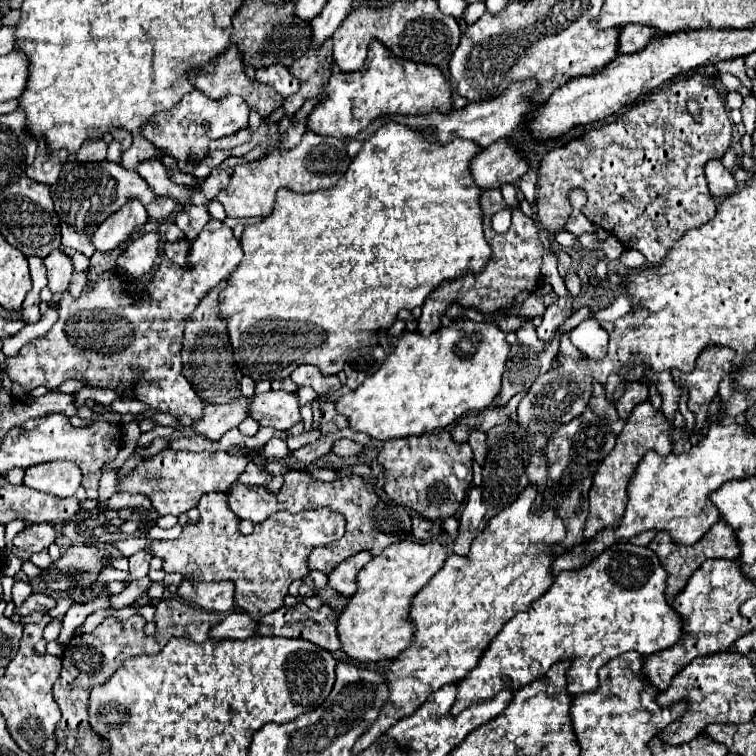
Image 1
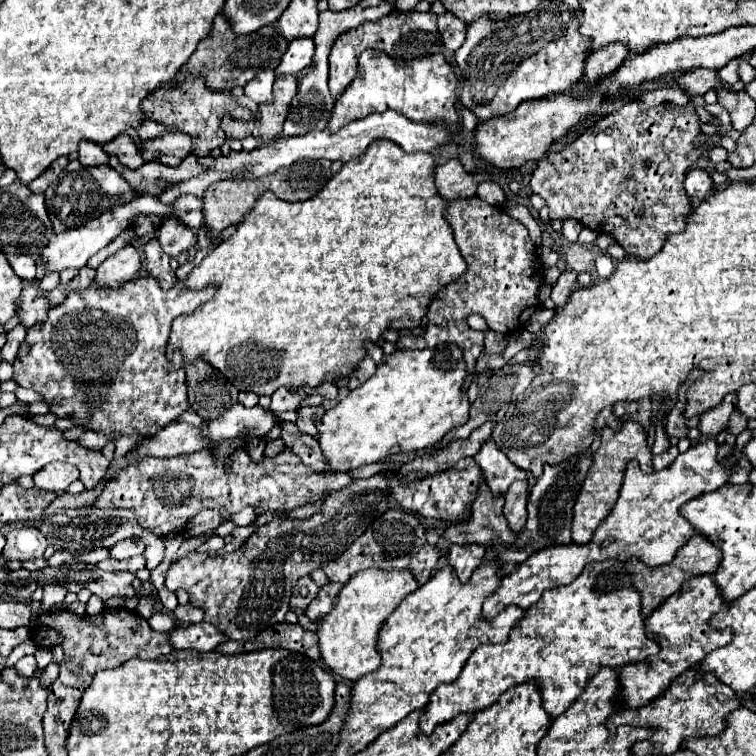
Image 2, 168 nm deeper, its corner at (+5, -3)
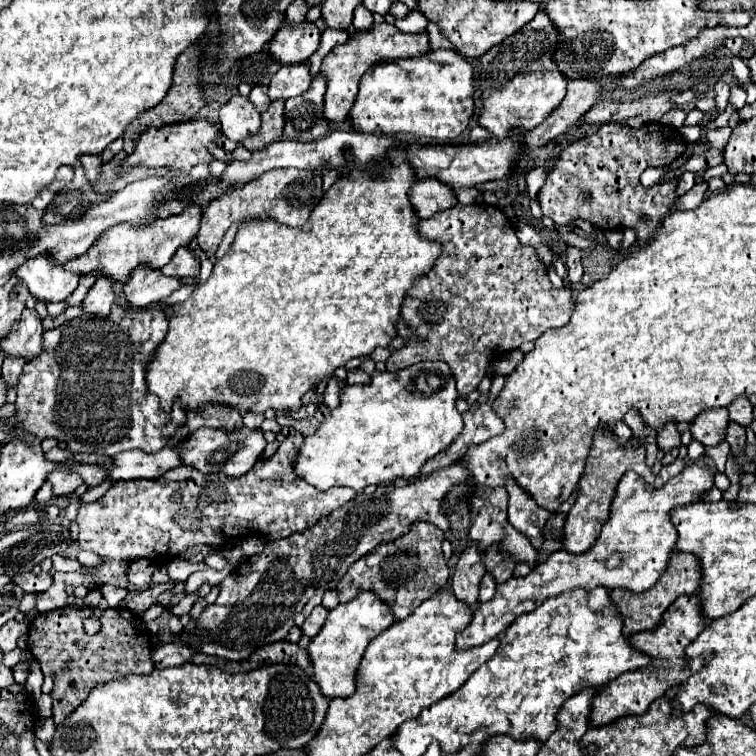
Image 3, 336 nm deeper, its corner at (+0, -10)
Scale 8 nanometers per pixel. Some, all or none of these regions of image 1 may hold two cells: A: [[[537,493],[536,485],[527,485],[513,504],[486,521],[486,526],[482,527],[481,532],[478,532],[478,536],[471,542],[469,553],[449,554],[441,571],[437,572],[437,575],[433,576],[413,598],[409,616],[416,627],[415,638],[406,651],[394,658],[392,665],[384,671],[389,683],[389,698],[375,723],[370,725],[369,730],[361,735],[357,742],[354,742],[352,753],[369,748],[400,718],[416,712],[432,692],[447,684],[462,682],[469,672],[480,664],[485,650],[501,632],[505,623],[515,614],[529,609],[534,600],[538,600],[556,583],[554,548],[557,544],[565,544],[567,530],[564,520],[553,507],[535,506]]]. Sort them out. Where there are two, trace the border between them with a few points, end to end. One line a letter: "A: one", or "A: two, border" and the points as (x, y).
A: one

